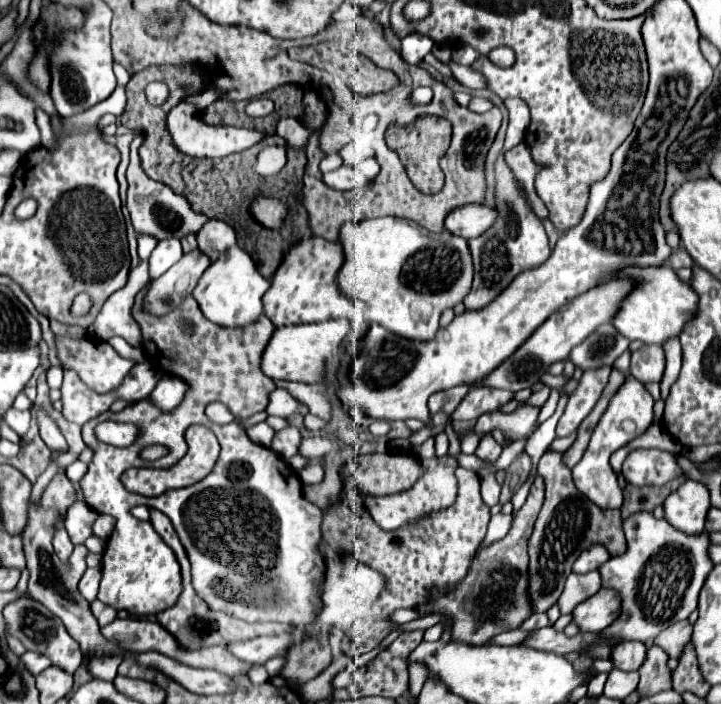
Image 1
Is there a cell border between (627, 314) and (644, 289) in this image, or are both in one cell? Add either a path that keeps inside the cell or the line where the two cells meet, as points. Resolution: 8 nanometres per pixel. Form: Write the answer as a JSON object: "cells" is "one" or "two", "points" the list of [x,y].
{"cells":"one","points":[[641,306]]}

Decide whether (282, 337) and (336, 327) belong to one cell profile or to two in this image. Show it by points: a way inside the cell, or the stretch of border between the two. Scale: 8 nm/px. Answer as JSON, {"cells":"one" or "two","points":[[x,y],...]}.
{"cells":"one","points":[[309,334]]}

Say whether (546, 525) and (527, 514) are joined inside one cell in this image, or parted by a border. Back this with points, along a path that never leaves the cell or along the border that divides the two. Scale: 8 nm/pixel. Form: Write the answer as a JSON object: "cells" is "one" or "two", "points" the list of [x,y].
{"cells":"two","points":[[530,603],[528,541],[545,501],[545,483],[541,476]]}

